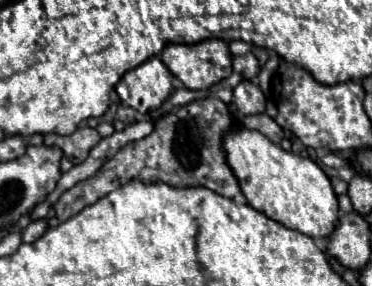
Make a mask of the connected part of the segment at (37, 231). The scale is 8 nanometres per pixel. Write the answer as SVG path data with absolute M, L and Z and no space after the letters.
M35 220L35 222L31 222L31 224L23 230L21 238L23 238L25 244L31 244L31 242L37 240L45 230L47 230L47 220Z

